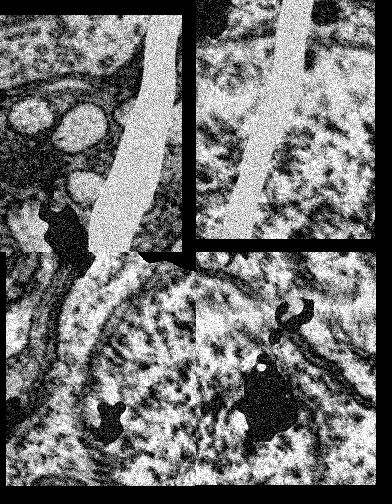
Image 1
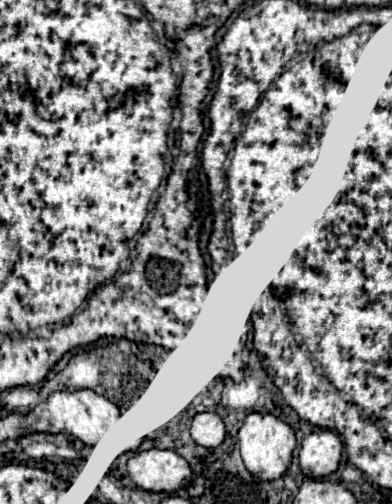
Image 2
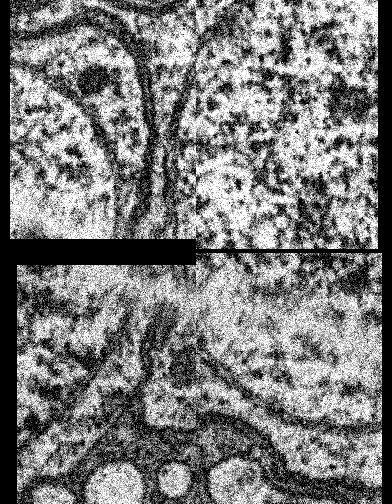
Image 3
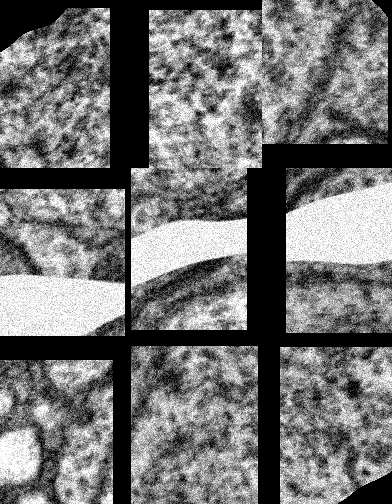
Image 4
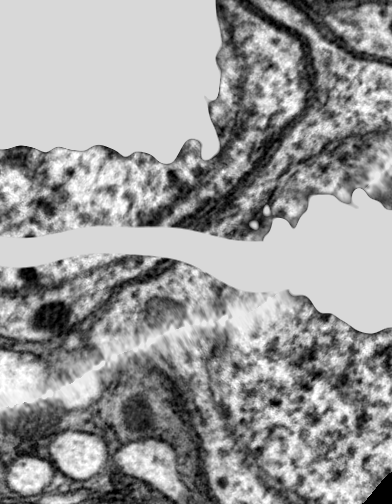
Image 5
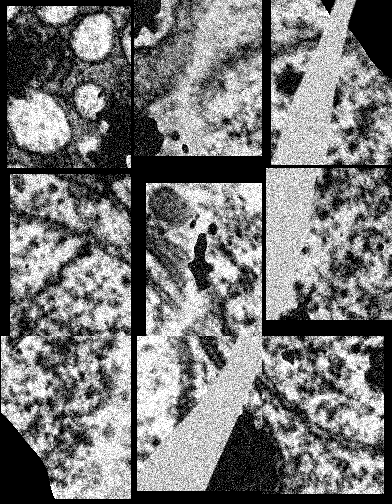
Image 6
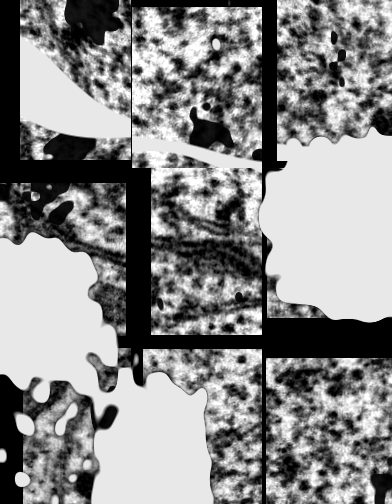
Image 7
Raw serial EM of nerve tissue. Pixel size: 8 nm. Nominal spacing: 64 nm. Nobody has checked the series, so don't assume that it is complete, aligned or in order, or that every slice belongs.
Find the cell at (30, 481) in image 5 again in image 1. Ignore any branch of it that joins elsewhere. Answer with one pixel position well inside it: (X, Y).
(30, 114)

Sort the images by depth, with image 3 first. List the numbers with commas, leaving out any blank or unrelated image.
3, 6, 7, 2, 4, 1, 5

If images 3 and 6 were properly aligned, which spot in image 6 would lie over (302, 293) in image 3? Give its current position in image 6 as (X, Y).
(346, 186)

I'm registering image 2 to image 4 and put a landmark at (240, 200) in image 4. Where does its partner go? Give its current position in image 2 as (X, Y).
(184, 126)

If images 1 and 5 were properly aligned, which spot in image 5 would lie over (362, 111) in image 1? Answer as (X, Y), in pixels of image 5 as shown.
(100, 181)

